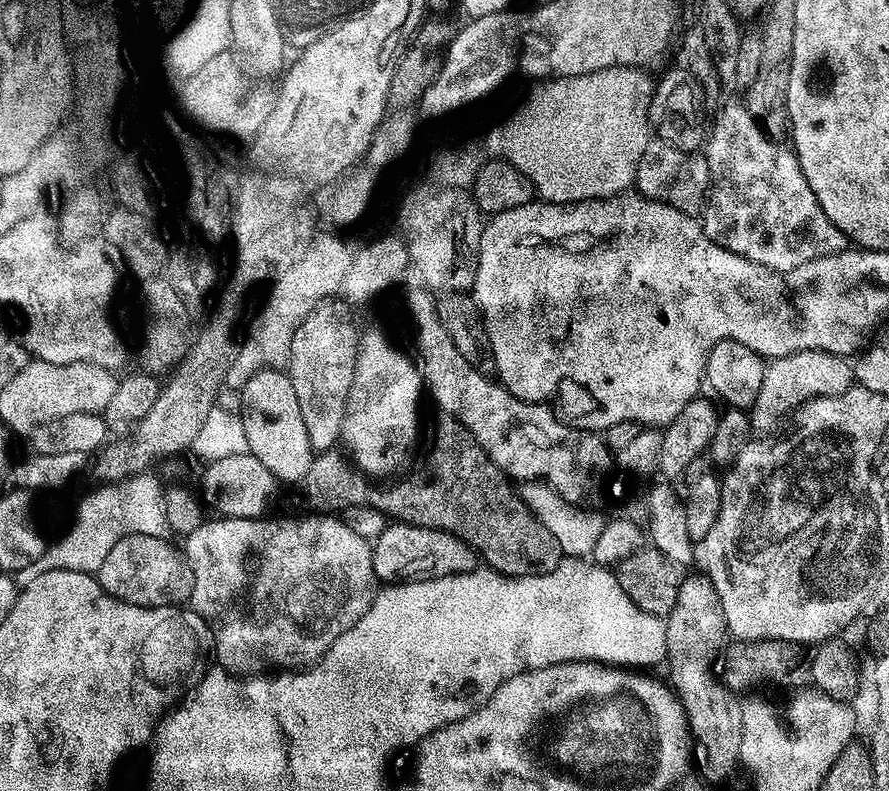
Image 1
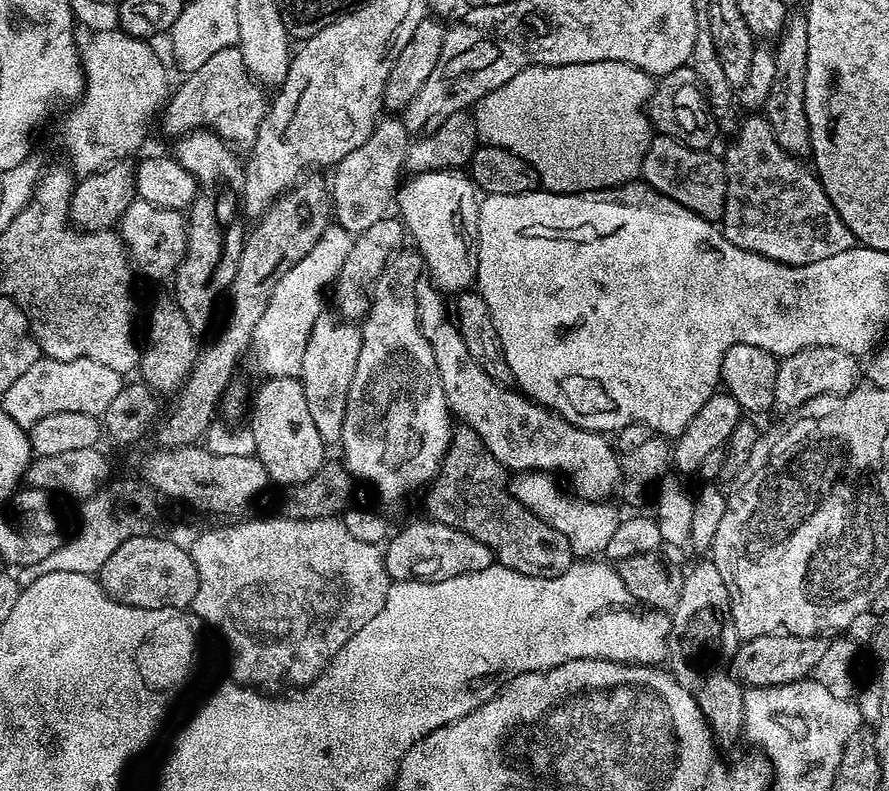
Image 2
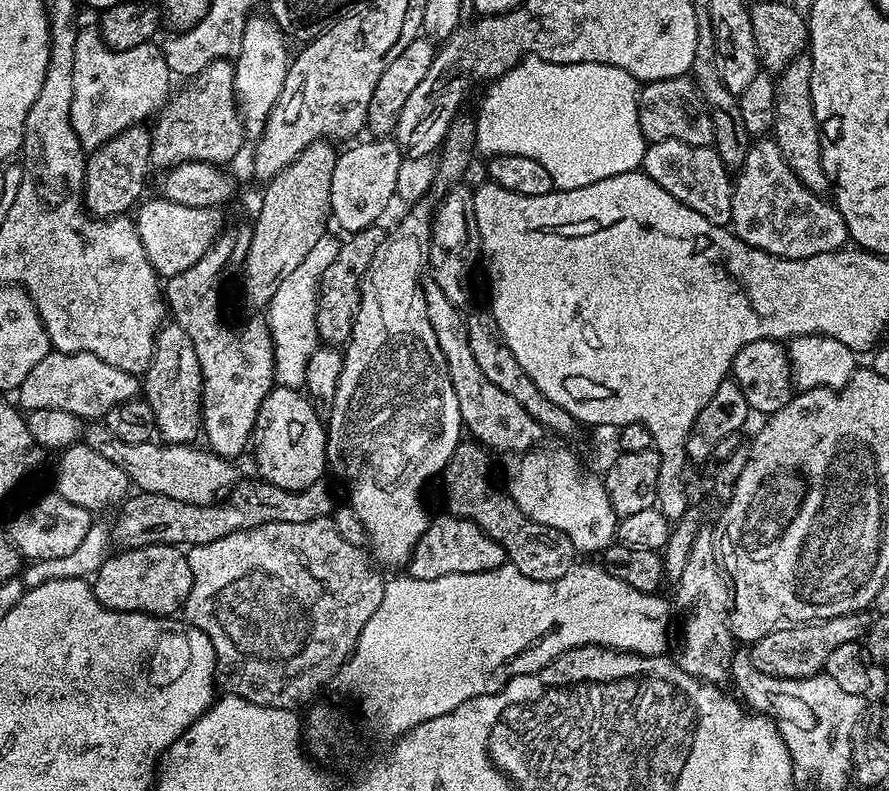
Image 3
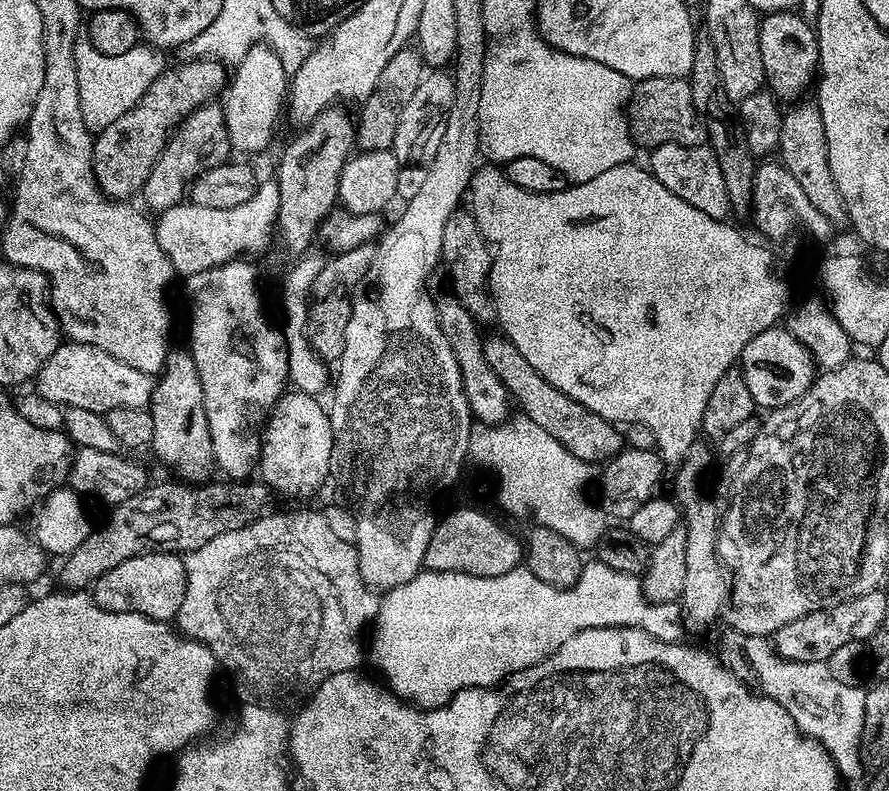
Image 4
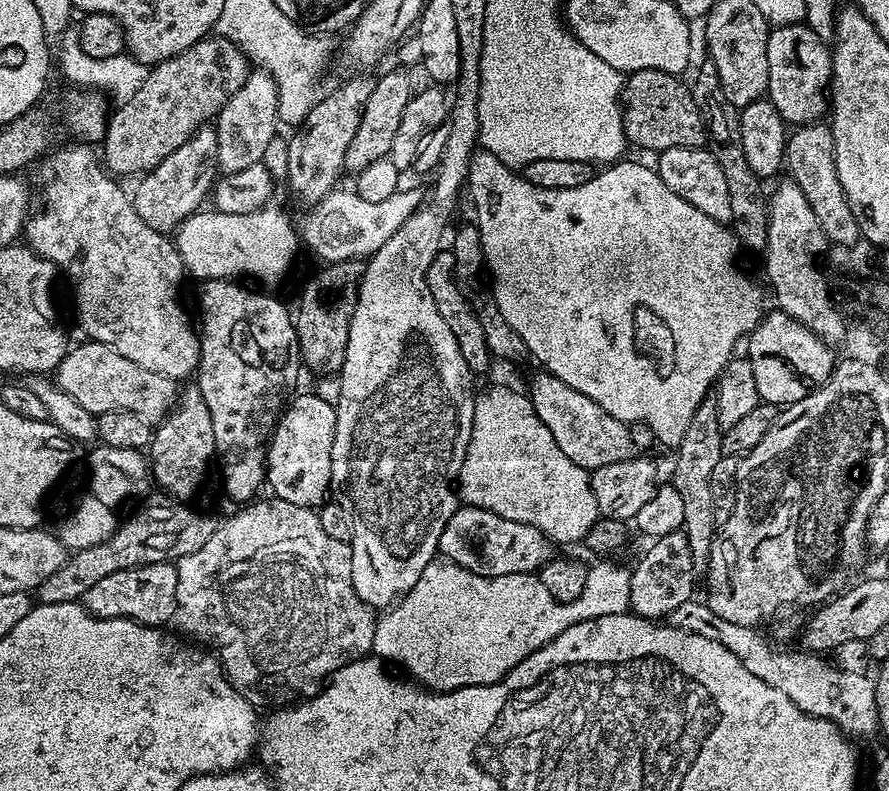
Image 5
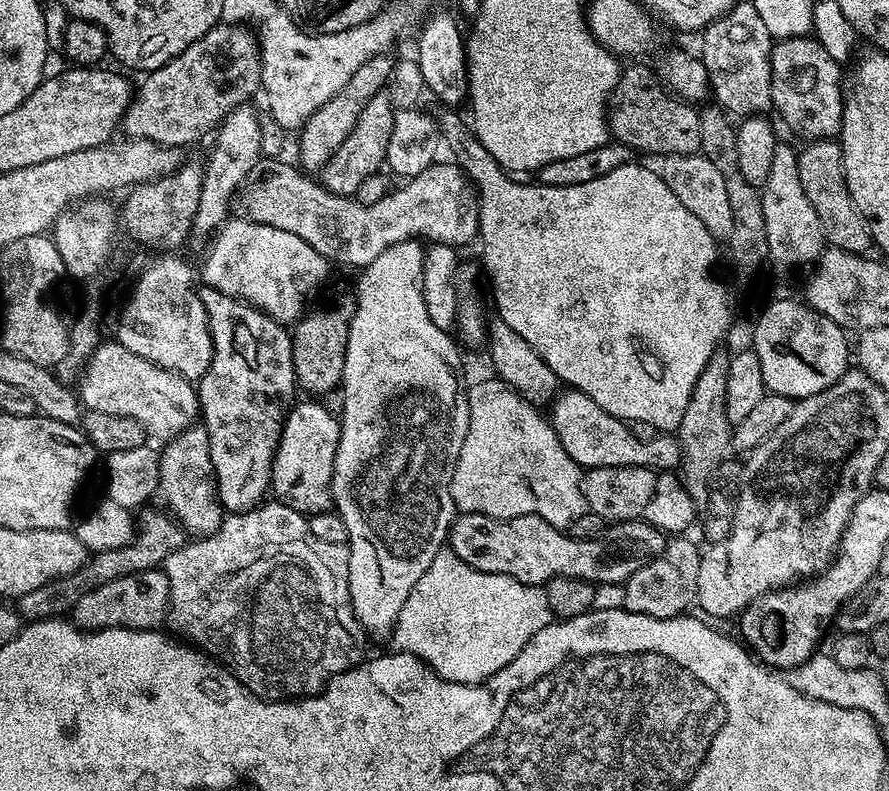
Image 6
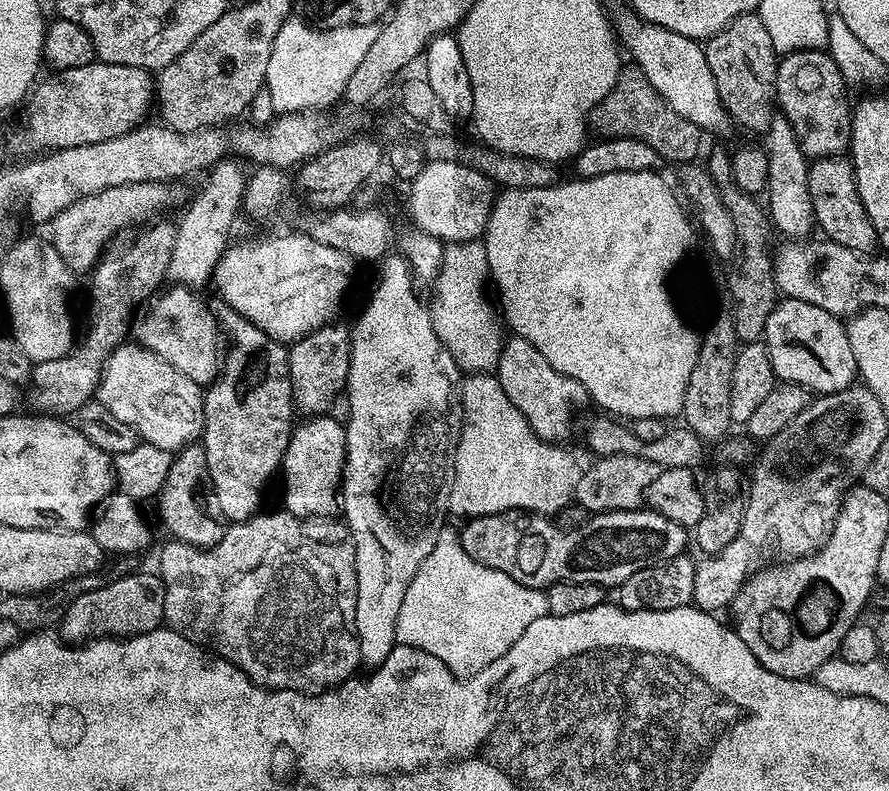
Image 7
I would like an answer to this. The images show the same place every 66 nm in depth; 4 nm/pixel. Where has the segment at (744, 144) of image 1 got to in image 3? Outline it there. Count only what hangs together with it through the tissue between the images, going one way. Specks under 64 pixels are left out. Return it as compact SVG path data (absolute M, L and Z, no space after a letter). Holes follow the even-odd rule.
M760 138L749 147L742 166L735 173L732 186L732 222L731 231L738 239L752 248L761 248L772 256L785 258L803 258L814 254L841 251L849 243L848 227L835 203L824 201L823 195L810 191L786 166L782 150L778 150L775 139Z

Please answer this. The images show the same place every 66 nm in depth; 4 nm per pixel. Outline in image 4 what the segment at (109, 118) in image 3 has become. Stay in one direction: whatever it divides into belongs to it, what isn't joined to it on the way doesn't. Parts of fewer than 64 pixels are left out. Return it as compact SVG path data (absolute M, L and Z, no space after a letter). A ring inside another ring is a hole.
M139 44L117 56L104 56L90 45L84 52L75 56L79 104L82 106L82 118L88 131L95 134L110 126L122 115L133 108L146 94L158 77L164 72L165 53L155 47Z

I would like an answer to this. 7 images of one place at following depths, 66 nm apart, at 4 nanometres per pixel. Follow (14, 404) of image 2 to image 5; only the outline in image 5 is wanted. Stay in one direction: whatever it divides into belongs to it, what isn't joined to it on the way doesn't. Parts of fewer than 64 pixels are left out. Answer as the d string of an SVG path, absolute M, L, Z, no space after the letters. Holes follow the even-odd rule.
M88 340L77 346L69 347L68 353L62 358L62 362L55 370L54 382L70 398L75 398L86 410L90 410L93 416L106 414L106 410L130 410L130 414L138 414L142 422L153 426L160 423L169 412L172 411L178 395L177 381L166 378L162 374L154 374L154 370L142 370L138 362L130 362L130 358L122 358L118 350L106 346L97 340Z

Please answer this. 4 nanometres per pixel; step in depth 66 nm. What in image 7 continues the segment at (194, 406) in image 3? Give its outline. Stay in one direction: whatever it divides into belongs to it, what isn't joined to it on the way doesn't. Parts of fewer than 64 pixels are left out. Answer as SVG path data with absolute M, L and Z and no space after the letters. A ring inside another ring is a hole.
M203 443L188 444L173 455L170 472L166 474L158 503L160 520L171 539L181 540L195 548L213 548L218 542L222 542L226 521L216 501L212 479L208 476Z

